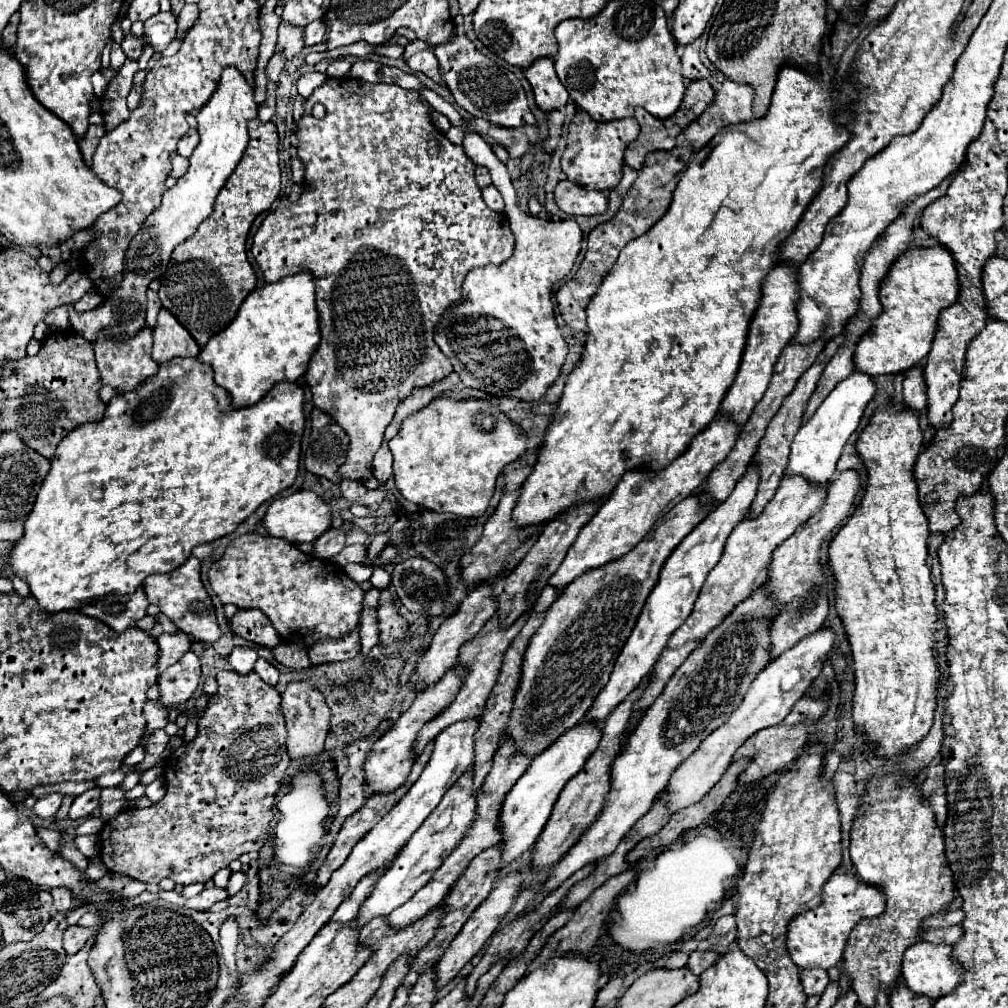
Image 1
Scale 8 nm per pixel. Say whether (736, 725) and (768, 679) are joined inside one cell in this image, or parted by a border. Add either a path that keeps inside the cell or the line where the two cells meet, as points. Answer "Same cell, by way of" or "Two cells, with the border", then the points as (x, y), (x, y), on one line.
Same cell, by way of (755, 702)

